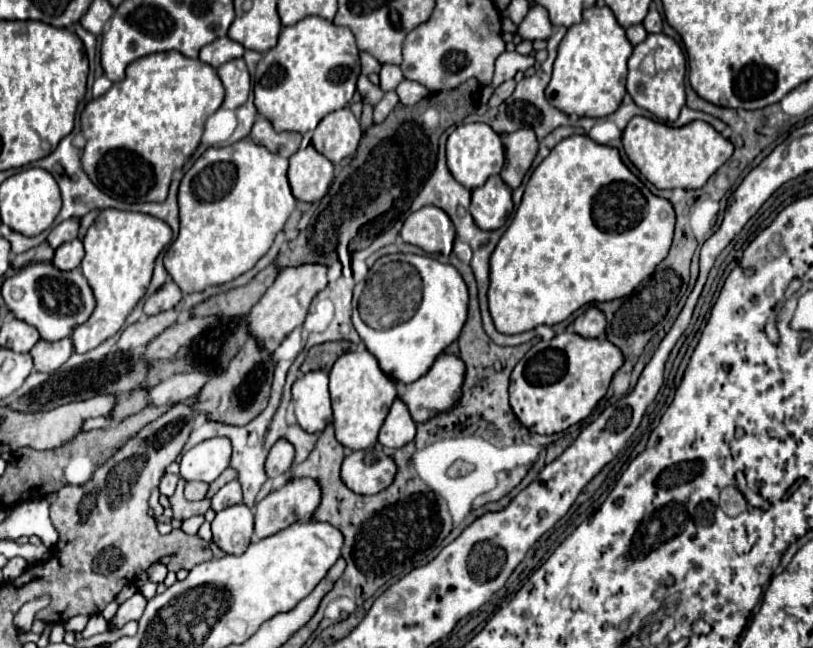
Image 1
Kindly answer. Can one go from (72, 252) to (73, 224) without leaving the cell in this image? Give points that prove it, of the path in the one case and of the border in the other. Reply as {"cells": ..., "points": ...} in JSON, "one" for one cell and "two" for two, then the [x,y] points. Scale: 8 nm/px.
{"cells":"two","points":[[54,250],[57,249],[59,245],[67,243],[67,241],[72,241],[73,239],[81,237]]}

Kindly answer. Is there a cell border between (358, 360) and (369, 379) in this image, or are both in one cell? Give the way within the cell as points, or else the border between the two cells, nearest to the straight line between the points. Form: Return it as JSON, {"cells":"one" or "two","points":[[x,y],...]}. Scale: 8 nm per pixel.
{"cells":"one","points":[[369,369]]}

